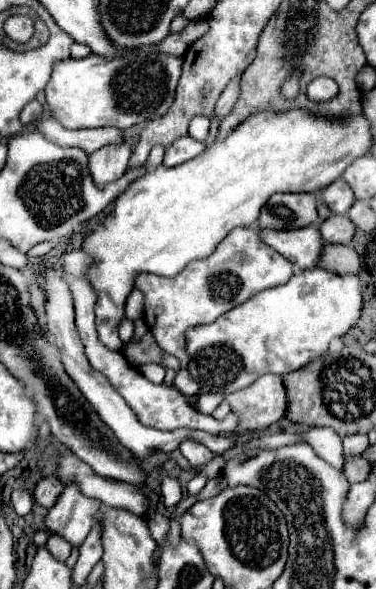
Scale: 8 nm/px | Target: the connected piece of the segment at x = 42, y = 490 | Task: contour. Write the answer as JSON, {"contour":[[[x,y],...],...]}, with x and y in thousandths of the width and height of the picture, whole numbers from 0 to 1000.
{"contour":[[[120,810],[120,813],[109,813],[98,820],[88,844],[93,844],[93,851],[104,857],[136,864],[146,857],[152,844],[168,837],[168,830],[173,830],[173,820],[162,813],[152,813],[152,810]]]}

